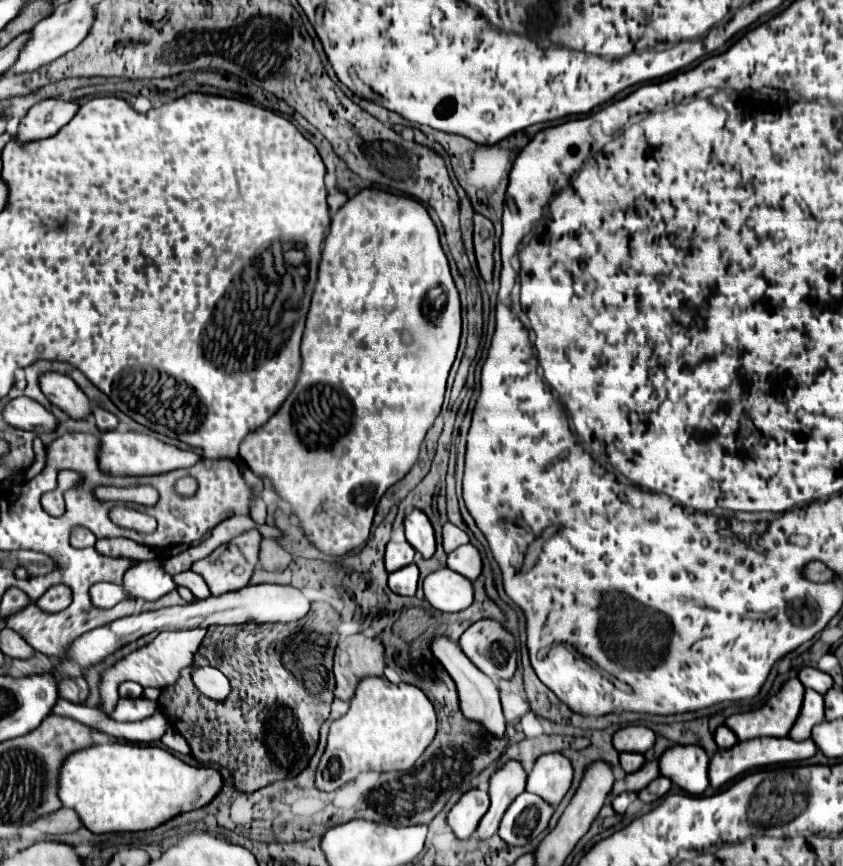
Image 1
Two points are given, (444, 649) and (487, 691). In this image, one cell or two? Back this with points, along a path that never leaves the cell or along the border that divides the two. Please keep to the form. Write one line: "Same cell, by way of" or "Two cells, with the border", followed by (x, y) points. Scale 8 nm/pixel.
Same cell, by way of (465, 669)

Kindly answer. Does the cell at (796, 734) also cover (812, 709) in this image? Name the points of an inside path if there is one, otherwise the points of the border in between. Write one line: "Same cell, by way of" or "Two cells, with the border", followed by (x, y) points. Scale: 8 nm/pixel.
Same cell, by way of (812, 720)

